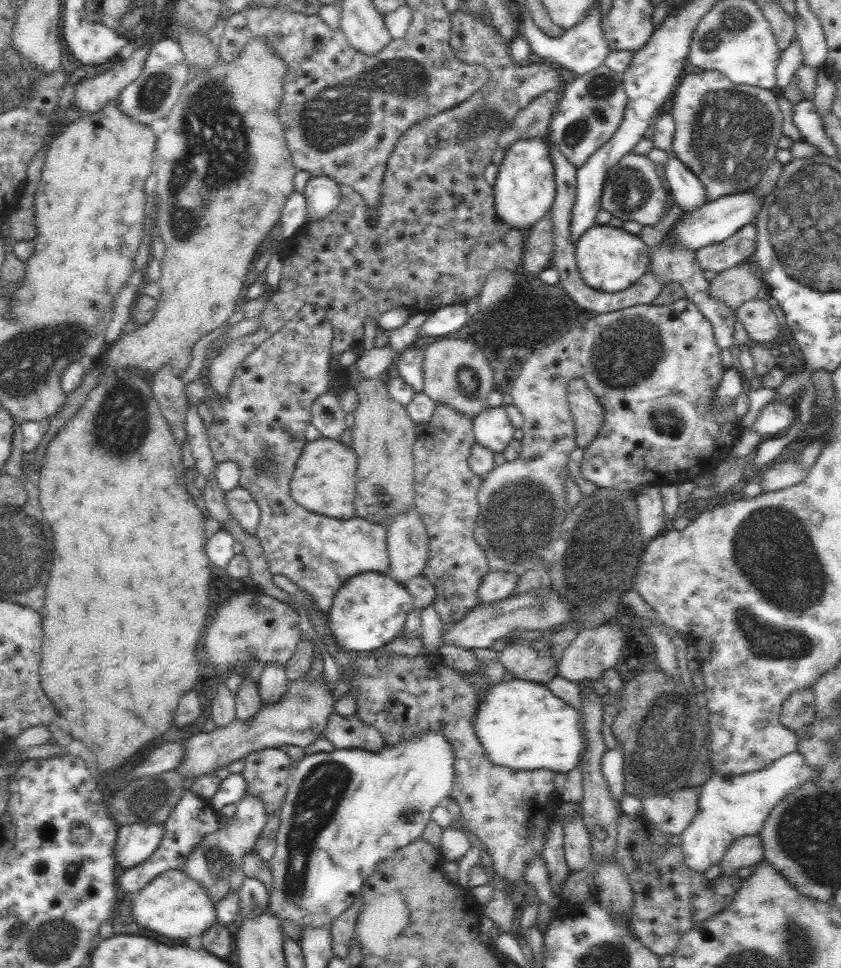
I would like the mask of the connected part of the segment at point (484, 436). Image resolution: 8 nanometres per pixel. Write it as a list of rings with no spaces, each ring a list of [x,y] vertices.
[[[505,406],[497,408],[484,408],[480,414],[473,419],[473,431],[475,440],[484,447],[492,449],[492,452],[504,452],[508,443],[514,440],[515,426],[510,422]]]

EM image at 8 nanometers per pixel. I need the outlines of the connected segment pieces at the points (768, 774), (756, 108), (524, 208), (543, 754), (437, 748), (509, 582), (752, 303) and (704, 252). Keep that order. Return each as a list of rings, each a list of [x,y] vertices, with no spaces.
[[[797,750],[758,771],[735,775],[724,775],[720,771],[711,773],[709,779],[699,787],[698,811],[680,835],[683,861],[702,874],[711,865],[719,864],[734,840],[741,836],[759,834],[772,809],[790,791],[816,775],[816,770],[806,764],[804,756]]]
[[[700,70],[700,74],[686,72],[679,81],[667,110],[670,110],[675,122],[672,152],[698,175],[708,192],[708,201],[757,187],[766,168],[776,158],[778,143],[783,136],[784,114],[772,89],[734,84],[716,70]]]
[[[522,138],[515,140],[504,155],[493,186],[496,214],[504,223],[517,229],[529,230],[552,208],[556,181],[554,163],[550,158],[550,139]]]
[[[513,677],[488,689],[478,706],[474,729],[486,755],[496,765],[514,770],[570,772],[579,765],[584,748],[578,714],[578,709],[553,694],[547,685]]]
[[[428,729],[410,737],[408,740],[402,740],[394,745],[385,744],[378,752],[372,752],[364,748],[340,748],[331,752],[315,752],[306,755],[300,762],[296,762],[287,790],[286,798],[282,803],[280,813],[279,830],[277,831],[277,848],[269,864],[274,877],[272,892],[269,893],[268,908],[276,918],[284,920],[285,918],[293,920],[301,930],[304,927],[324,927],[331,926],[332,921],[346,912],[348,907],[361,895],[363,883],[373,874],[375,867],[382,863],[386,858],[394,854],[394,851],[409,846],[414,840],[423,836],[428,822],[432,818],[434,808],[450,796],[450,790],[454,786],[454,752],[452,752],[452,743],[442,731],[438,729]]]
[[[489,571],[478,590],[478,605],[494,603],[512,594],[518,584],[519,576],[514,571]]]
[[[752,299],[743,302],[736,309],[736,317],[742,322],[752,343],[768,345],[779,336],[780,326],[776,313],[771,309],[768,301]]]
[[[750,222],[725,241],[700,247],[696,251],[696,260],[703,270],[723,272],[753,259],[757,247],[757,236],[757,228]]]

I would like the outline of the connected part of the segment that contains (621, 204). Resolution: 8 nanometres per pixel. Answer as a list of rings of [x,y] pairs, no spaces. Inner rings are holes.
[[[628,152],[620,162],[606,172],[601,208],[623,221],[635,220],[642,226],[655,225],[664,215],[665,205],[669,205],[670,193],[664,189],[662,179],[656,174],[656,165],[648,155]]]

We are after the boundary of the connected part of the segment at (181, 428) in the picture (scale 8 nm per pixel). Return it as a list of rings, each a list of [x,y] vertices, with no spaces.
[[[164,366],[152,378],[153,400],[158,402],[166,422],[172,428],[176,444],[180,445],[187,437],[185,419],[189,407],[185,386],[184,382],[173,372],[170,366]]]

